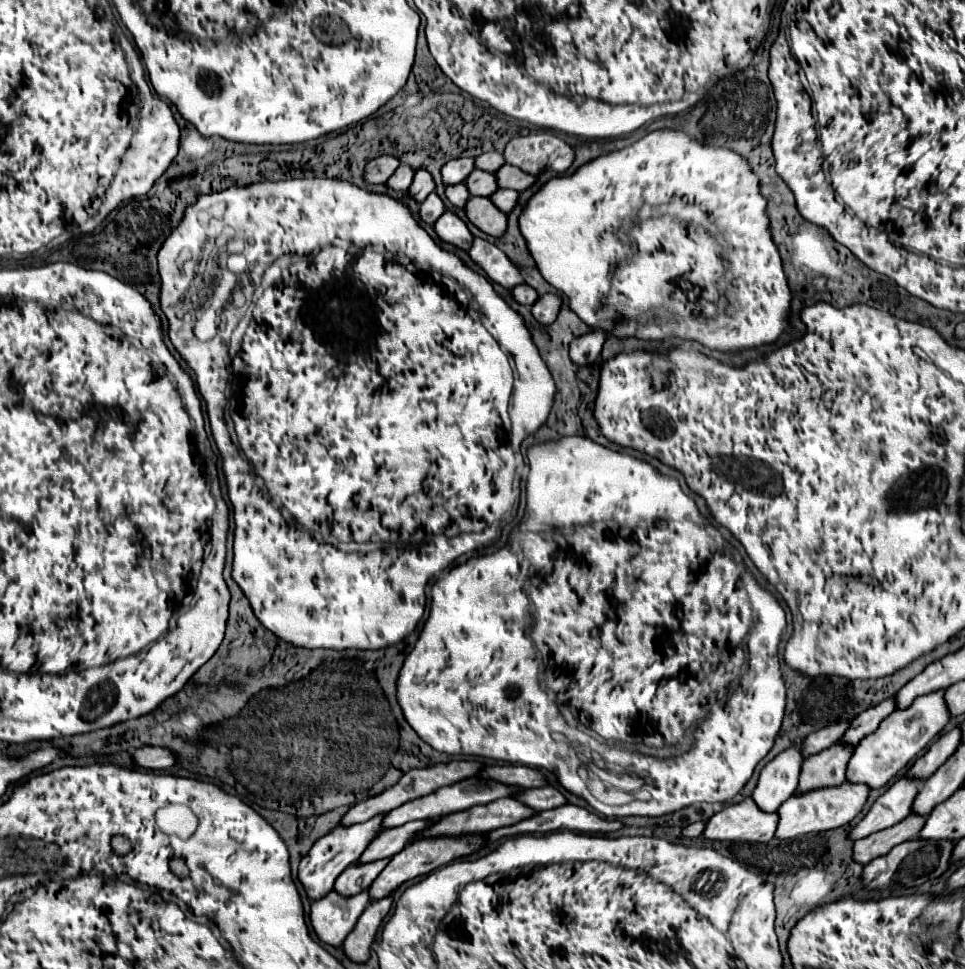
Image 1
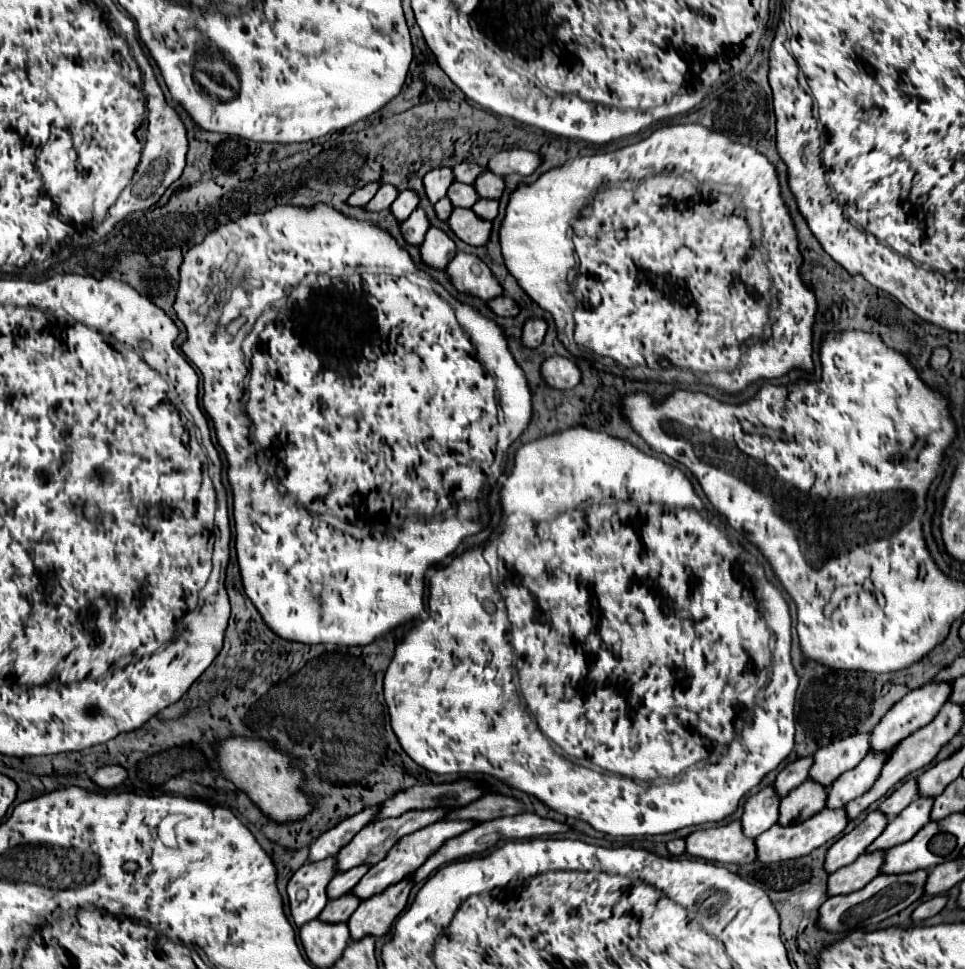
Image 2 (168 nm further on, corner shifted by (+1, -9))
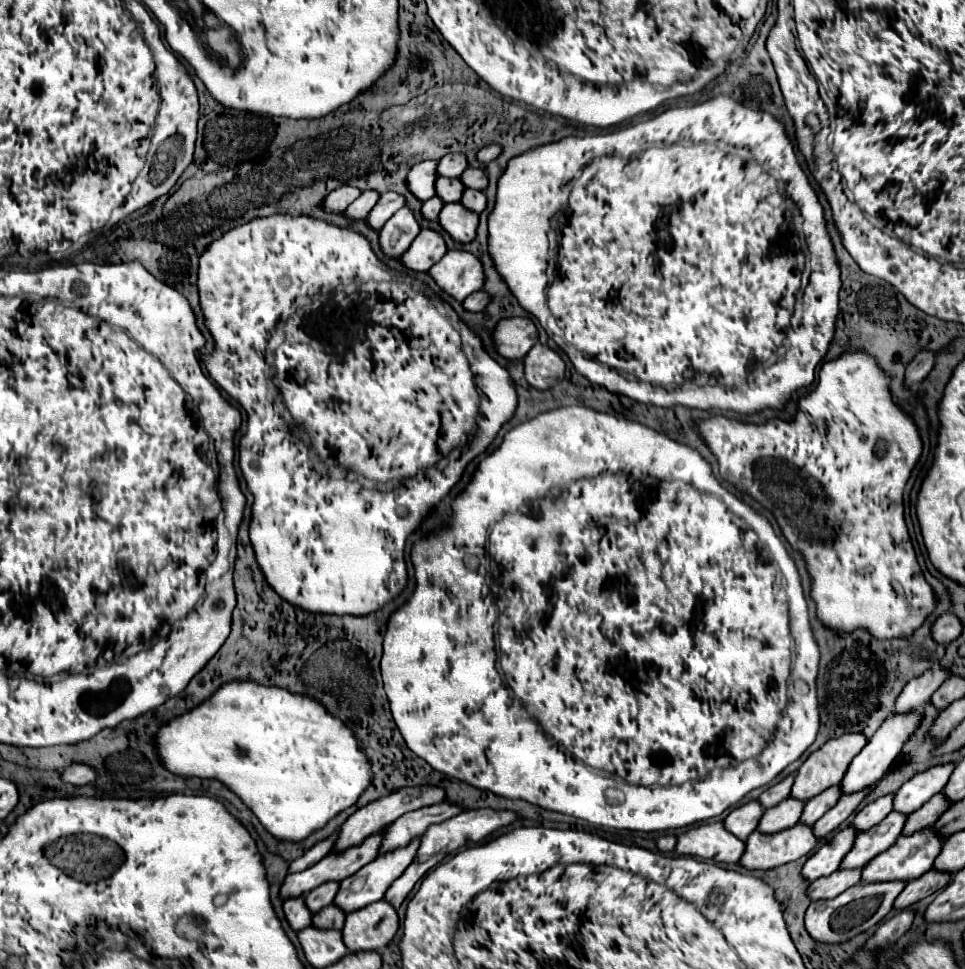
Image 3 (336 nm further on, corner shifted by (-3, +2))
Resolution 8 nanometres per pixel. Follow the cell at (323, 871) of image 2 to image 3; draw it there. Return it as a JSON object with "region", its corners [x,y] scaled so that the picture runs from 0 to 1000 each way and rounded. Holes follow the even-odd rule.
{"region":[[[307,925],[303,929],[294,929],[294,941],[301,951],[301,956],[309,962],[311,958],[317,958],[323,954],[323,941],[319,941],[319,935],[315,933],[315,925]]]}

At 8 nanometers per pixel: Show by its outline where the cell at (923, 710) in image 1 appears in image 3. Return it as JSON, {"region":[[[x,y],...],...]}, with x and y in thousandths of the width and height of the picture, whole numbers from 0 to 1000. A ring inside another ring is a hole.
{"region":[[[866,809],[862,813],[856,813],[848,821],[844,821],[841,826],[835,826],[835,834],[833,834],[833,840],[831,840],[829,846],[835,848],[835,850],[844,850],[870,826],[870,821],[873,821],[870,819],[870,809]]]}

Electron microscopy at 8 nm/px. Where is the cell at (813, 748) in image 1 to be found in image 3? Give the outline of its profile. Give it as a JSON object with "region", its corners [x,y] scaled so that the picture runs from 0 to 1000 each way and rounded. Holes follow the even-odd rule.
{"region":[[[819,799],[819,801],[815,801],[812,805],[808,805],[806,809],[798,811],[794,817],[790,817],[790,819],[788,819],[790,832],[792,832],[792,834],[798,834],[798,832],[804,832],[808,826],[817,824],[817,821],[819,821],[819,813],[821,813],[821,809],[823,809],[823,803],[825,803],[825,799]]]}

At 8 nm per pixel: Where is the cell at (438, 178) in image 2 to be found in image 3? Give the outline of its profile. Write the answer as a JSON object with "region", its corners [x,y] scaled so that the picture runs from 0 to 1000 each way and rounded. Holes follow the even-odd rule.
{"region":[[[441,165],[423,178],[423,194],[437,206],[441,208],[444,204],[452,202],[452,167],[454,165]]]}

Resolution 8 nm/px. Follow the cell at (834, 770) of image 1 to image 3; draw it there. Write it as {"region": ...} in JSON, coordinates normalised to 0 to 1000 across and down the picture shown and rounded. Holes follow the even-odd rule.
{"region":[[[817,821],[808,830],[796,834],[792,838],[785,857],[800,861],[800,859],[808,859],[812,854],[819,854],[821,850],[825,850],[829,846],[829,838],[833,838],[833,830],[835,830],[833,826],[825,826],[825,824]]]}

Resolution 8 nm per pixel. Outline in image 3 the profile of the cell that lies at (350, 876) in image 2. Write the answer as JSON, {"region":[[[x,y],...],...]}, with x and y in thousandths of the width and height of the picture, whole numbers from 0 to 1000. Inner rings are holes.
{"region":[[[342,908],[340,912],[334,912],[332,916],[325,916],[323,921],[319,921],[319,925],[317,925],[319,937],[321,937],[323,941],[330,941],[332,937],[344,933],[344,931],[346,931],[346,925],[348,925],[348,921],[350,921],[350,916],[352,916],[352,910]]]}

